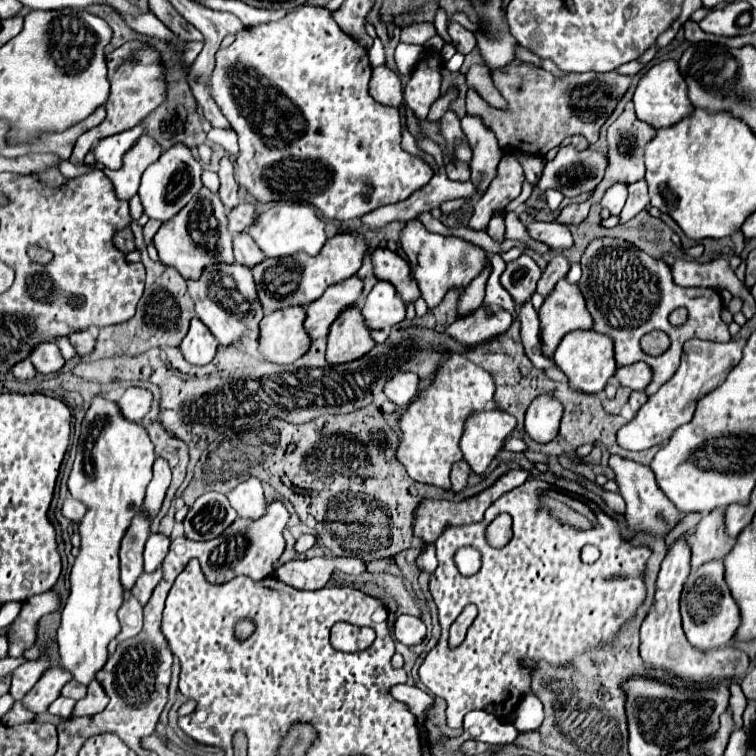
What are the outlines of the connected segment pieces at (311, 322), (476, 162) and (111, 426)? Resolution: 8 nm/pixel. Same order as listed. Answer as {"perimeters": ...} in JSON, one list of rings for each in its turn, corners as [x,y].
{"perimeters":[[[[354,275],[334,287],[330,287],[320,299],[308,305],[308,315],[304,321],[306,331],[312,339],[318,339],[322,335],[328,335],[330,325],[336,321],[336,317],[348,309],[356,307],[362,295],[364,283]]],[[[466,115],[462,119],[462,131],[472,149],[470,181],[476,187],[476,199],[478,199],[486,193],[488,185],[496,177],[496,167],[500,163],[502,153],[498,151],[498,143],[494,143],[494,135],[490,135],[490,131],[486,131],[486,127],[482,127],[482,119],[474,119],[474,117]]],[[[94,397],[82,423],[74,467],[68,477],[70,495],[82,501],[88,511],[78,523],[80,553],[70,571],[70,595],[62,609],[62,623],[58,629],[60,663],[84,685],[88,685],[104,667],[108,643],[120,631],[116,613],[124,603],[124,591],[120,587],[118,549],[132,519],[142,511],[154,459],[154,445],[146,429],[122,419],[116,403]]]]}

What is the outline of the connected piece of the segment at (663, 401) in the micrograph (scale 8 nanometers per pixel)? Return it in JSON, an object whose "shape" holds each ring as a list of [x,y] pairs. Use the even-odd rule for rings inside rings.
{"shape":[[[702,339],[686,341],[678,371],[668,383],[664,383],[654,395],[650,395],[648,401],[638,411],[638,415],[618,431],[618,445],[628,451],[642,451],[666,443],[678,427],[682,427],[694,417],[698,399],[702,399],[706,393],[714,391],[718,385],[724,383],[728,371],[742,359],[744,345],[746,339],[734,339],[726,343],[714,343]]]}

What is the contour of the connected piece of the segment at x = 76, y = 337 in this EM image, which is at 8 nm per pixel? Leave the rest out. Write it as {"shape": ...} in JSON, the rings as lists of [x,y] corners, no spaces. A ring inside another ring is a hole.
{"shape":[[[82,331],[82,333],[74,333],[70,335],[70,343],[76,347],[78,355],[86,357],[94,351],[94,345],[96,345],[96,335],[92,335],[90,331]]]}

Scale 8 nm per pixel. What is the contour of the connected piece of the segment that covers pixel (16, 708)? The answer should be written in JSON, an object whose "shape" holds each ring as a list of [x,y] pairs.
{"shape":[[[15,702],[12,709],[2,717],[1,722],[7,726],[33,721],[35,714],[25,709],[22,702]]]}

